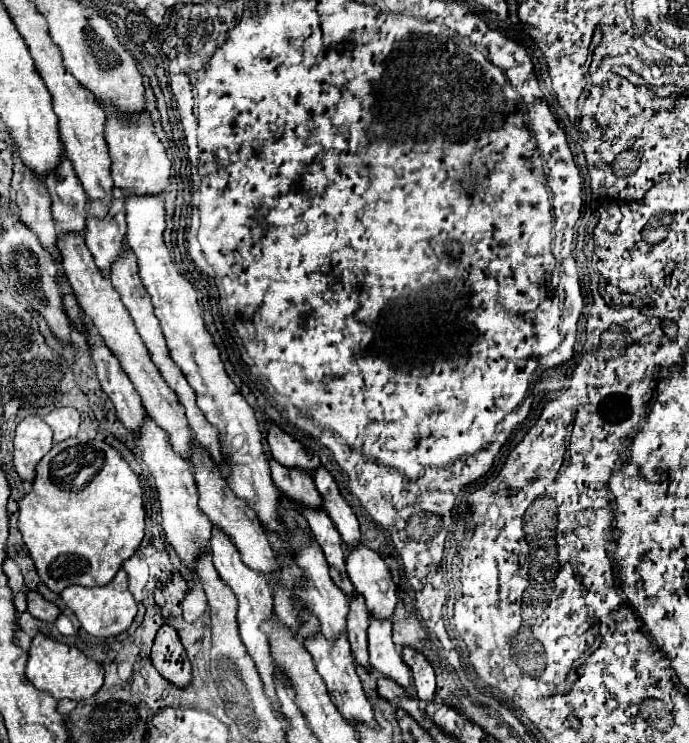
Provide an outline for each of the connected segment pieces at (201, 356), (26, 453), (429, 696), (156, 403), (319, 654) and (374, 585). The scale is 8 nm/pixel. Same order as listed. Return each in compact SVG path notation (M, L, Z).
M122 191L124 195L124 207L126 207L126 221L128 221L128 233L126 233L126 245L136 253L138 257L138 271L142 277L142 283L146 291L152 297L154 313L160 321L162 333L166 337L166 345L170 349L172 359L178 363L182 373L186 375L188 383L196 391L198 407L202 409L204 417L218 427L220 431L220 443L222 453L232 467L232 473L228 477L230 489L242 497L258 515L260 523L270 529L278 531L280 535L286 533L284 523L280 521L276 507L280 503L278 489L274 487L270 479L270 467L268 459L262 451L262 435L254 417L252 407L244 401L238 387L232 383L228 373L224 371L224 365L220 361L220 351L212 341L212 335L204 327L202 311L198 307L196 291L190 281L186 281L174 267L170 259L170 251L164 245L164 201L156 195L130 195Z
M28 415L14 433L14 471L22 481L34 481L34 467L53 447L53 431L42 417Z
M404 647L402 655L404 655L406 665L412 671L412 679L414 679L414 687L416 687L418 699L432 701L434 699L434 691L436 691L432 665L428 663L428 659L420 651L416 651L412 647Z
M68 235L66 239L58 237L58 247L60 247L60 253L62 253L62 267L66 271L68 283L74 289L74 295L76 295L82 311L92 321L92 325L96 327L96 331L100 333L100 337L104 339L104 343L112 351L112 355L120 361L122 371L134 383L134 387L136 387L138 395L142 397L142 403L148 411L148 417L160 429L164 429L168 433L172 449L186 463L190 463L192 451L194 451L194 435L188 427L184 407L180 405L178 395L162 379L158 367L152 363L152 359L146 351L146 345L142 343L142 339L140 339L140 335L134 327L134 321L130 319L128 311L122 307L122 301L118 299L118 293L112 289L110 283L106 283L106 279L102 279L102 273L98 273L98 269L94 267L94 259L92 259L90 251L84 247L84 239L78 239L78 235Z
M316 633L312 639L306 639L304 643L306 651L312 655L314 659L314 665L316 665L316 671L320 673L320 677L324 679L326 687L328 687L328 693L332 697L332 701L336 703L338 711L352 723L354 719L366 719L366 723L370 723L370 719L374 719L374 711L372 711L372 705L370 701L366 699L364 691L362 691L362 683L360 683L360 677L356 675L356 669L354 669L354 657L350 653L350 643L348 643L348 637L346 633L340 633L336 637L336 641L328 641L322 633Z
M360 543L346 549L346 571L354 589L364 595L370 613L390 619L396 605L396 585L384 559Z

